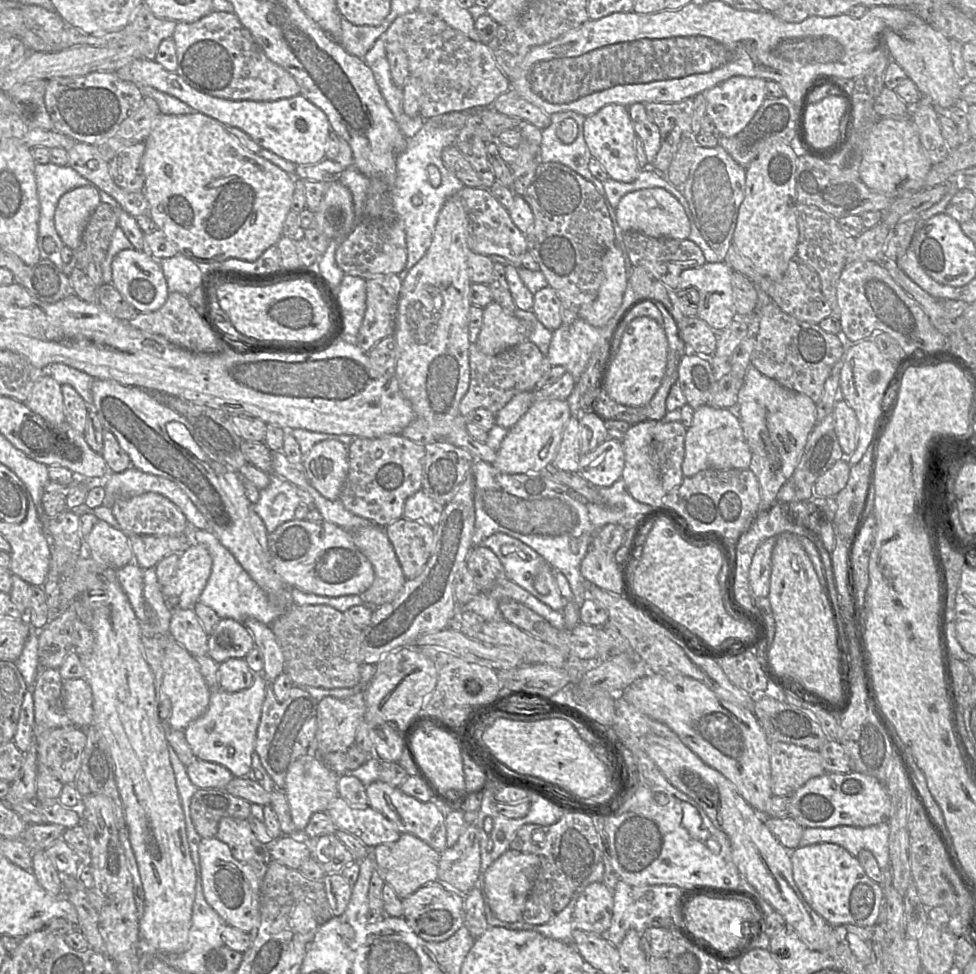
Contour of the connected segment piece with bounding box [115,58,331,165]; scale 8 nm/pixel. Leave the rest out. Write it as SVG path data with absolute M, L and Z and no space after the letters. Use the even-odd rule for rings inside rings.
M145 58L135 59L115 71L124 81L151 86L188 104L196 112L246 132L262 148L297 165L317 164L325 159L331 133L326 114L307 98L297 95L274 101L231 100L204 94L188 85L178 74Z

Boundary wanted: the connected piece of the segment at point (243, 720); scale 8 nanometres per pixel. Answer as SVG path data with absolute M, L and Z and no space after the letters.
M263 672L257 674L248 689L235 693L220 688L212 691L205 713L184 729L186 740L197 759L222 765L236 778L241 778L251 770L257 728L269 687Z

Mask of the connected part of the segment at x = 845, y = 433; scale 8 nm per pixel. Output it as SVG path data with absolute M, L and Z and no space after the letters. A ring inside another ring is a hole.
M839 399L833 409L834 431L845 455L854 452L858 442L858 420L855 411Z

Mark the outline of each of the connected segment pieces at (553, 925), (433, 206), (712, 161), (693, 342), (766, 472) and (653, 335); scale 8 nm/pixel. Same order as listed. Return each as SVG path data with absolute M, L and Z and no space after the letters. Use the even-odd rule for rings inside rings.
M574 897L569 904L560 911L555 917L545 924L531 925L523 922L504 924L504 928L522 931L535 931L545 937L562 941L564 943L571 943L572 932L574 929L572 922L572 914L575 908L577 897Z
M475 109L473 111L449 112L449 113L445 113L445 114L442 114L442 115L439 115L439 116L436 116L436 117L426 119L424 121L424 124L421 127L421 129L412 138L408 139L406 150L397 158L397 161L396 161L396 178L395 178L395 182L393 184L393 188L390 191L390 204L392 205L392 212L394 213L394 215L403 223L404 228L405 228L405 234L406 234L407 262L406 262L405 268L398 274L398 276L401 280L403 280L406 277L406 275L410 271L410 269L424 256L427 249L429 248L429 246L432 242L432 237L433 237L434 228L435 228L435 225L436 225L436 222L437 222L438 214L439 214L442 206L444 205L445 201L452 196L458 195L459 191L462 190L465 187L464 184L453 173L451 173L450 171L448 171L445 168L443 161L442 161L441 154L442 154L442 151L443 151L444 148L446 148L450 145L453 145L453 142L454 142L454 140L457 136L459 129L465 124L469 115L471 113L476 112L476 110L481 110L481 109ZM429 165L434 165L439 170L440 185L437 186L437 187L432 186L428 181L426 169Z
M720 145L706 148L697 146L689 176L681 187L672 185L665 175L651 168L642 169L637 179L626 183L611 178L602 182L613 224L615 209L621 198L629 192L659 187L671 193L683 206L690 223L688 239L703 252L706 262L723 262L732 245L739 207L745 197L746 171Z
M697 316L683 317L679 336L687 344L686 353L713 355L716 350L718 333Z
M749 366L743 378L738 394L736 413L740 419L745 439L752 452L749 469L756 475L760 486L760 512L768 510L777 502L780 488L794 474L805 448L807 439L817 424L816 403L807 395L787 389L775 380L761 374L755 367Z
M647 316L633 319L623 332L620 345L610 366L606 390L616 402L627 406L647 404L662 383L668 359L668 341L658 322Z

